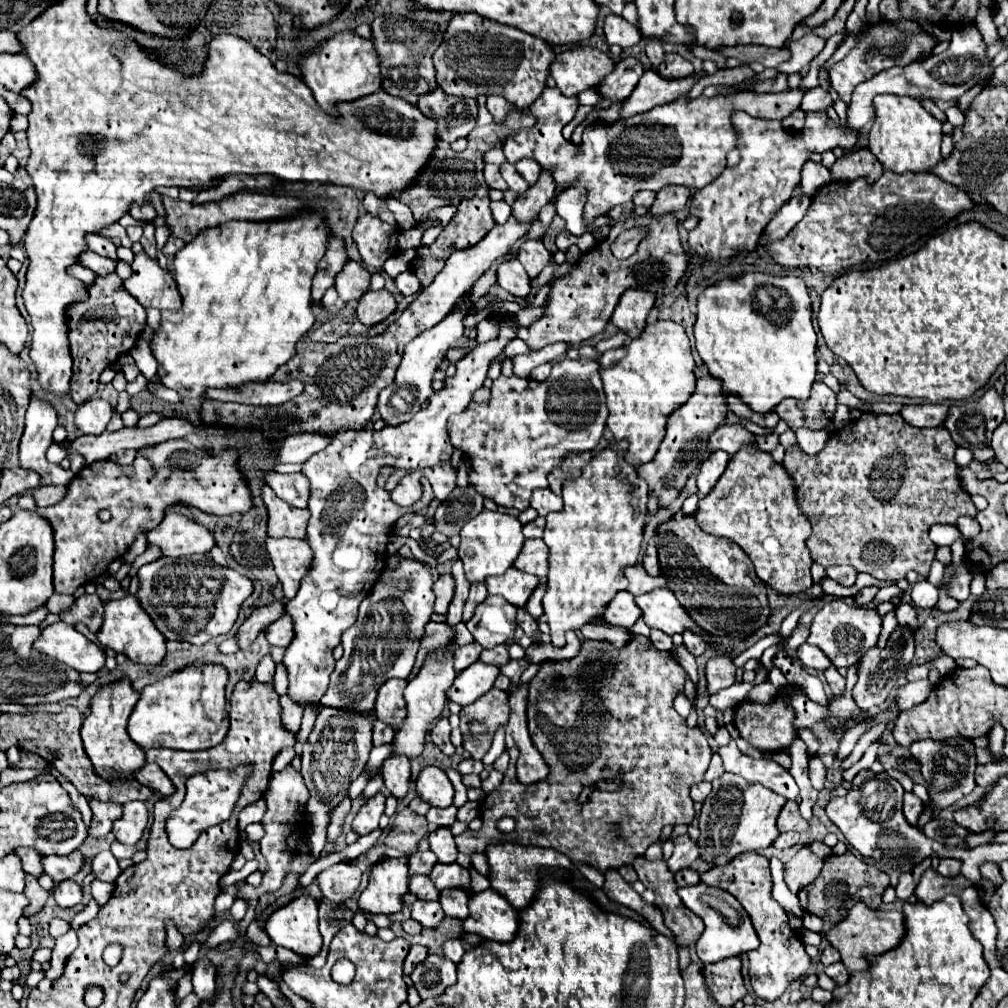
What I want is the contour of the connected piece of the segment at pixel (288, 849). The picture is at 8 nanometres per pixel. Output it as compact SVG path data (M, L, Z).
M288 765L284 771L272 773L264 799L266 799L266 803L268 803L266 815L264 815L264 819L262 819L262 825L266 827L266 835L262 837L260 847L262 847L262 853L264 853L264 857L266 857L266 863L268 863L270 871L264 875L260 887L250 887L250 885L246 885L246 883L240 883L240 893L238 893L238 897L246 899L246 903L250 905L248 911L246 911L246 917L240 921L240 927L242 927L242 929L246 929L246 927L252 923L252 919L254 919L254 909L258 907L260 895L264 895L264 893L268 893L268 891L276 891L276 889L282 885L286 873L290 871L292 859L294 859L296 853L298 853L298 851L296 851L296 849L298 849L298 839L302 837L302 827L298 825L300 815L298 815L298 811L296 811L296 805L308 801L308 789L304 787L302 775L296 773L292 765Z

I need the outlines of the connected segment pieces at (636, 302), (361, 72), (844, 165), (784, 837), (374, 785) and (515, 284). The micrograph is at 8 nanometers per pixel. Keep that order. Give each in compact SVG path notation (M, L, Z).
M640 289L626 291L610 321L620 331L624 331L630 339L636 339L646 325L646 317L648 317L650 309L654 307L654 301L656 301L656 297L652 293L644 293Z
M338 33L314 53L302 59L302 77L304 83L312 89L314 99L318 105L328 113L336 115L336 103L340 101L356 101L360 97L372 95L382 89L382 75L380 75L380 57L374 49L374 43L362 39L356 33Z
M856 149L846 153L842 159L834 163L830 169L832 181L856 181L866 179L868 183L874 183L884 173L884 167L876 163L876 157L870 149Z
M790 831L787 833L781 833L773 845L776 848L788 848L792 847L792 845L798 845L800 843L800 834L794 831Z
M378 775L378 777L374 777L374 779L370 779L365 789L363 790L362 793L363 798L368 800L374 797L374 795L381 790L383 785L384 785L384 780L381 775Z
M518 259L502 263L498 267L498 285L514 297L528 297L530 295L530 277Z

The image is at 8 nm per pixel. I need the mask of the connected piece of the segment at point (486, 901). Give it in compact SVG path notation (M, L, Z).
M494 889L470 897L470 917L462 921L468 933L490 941L512 941L518 933L518 911Z

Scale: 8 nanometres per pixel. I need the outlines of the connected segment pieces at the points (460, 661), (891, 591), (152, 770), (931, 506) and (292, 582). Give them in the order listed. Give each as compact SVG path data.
M470 643L470 645L464 645L464 647L458 647L456 653L454 653L454 669L460 673L464 671L466 667L470 667L472 663L478 661L482 653L482 647L480 643Z
M894 584L888 587L881 588L879 589L876 598L873 601L862 607L867 609L875 609L877 608L879 603L888 602L892 598L892 596L895 596L900 592L902 592L902 590Z
M146 763L144 769L140 769L140 773L136 773L136 779L138 779L138 783L150 787L152 791L156 791L162 797L168 797L176 791L172 781L164 775L164 771L160 771L160 767L156 767L156 763Z
M864 413L858 421L848 423L848 427L836 431L834 435L830 435L826 447L818 453L818 455L806 455L802 449L786 449L786 459L784 459L784 469L786 473L794 479L796 485L796 501L798 507L802 511L802 515L810 521L812 525L812 535L808 537L808 549L812 553L812 559L824 567L832 567L832 565L850 565L854 567L858 573L868 573L874 579L880 581L898 581L898 579L906 579L908 571L916 571L920 577L928 577L930 573L930 563L936 555L936 545L928 539L928 527L936 525L936 523L956 523L958 517L968 515L968 517L976 517L978 509L974 507L972 499L968 493L964 493L960 479L958 479L958 465L954 463L954 451L956 451L956 443L952 443L952 437L948 435L946 427L934 427L934 429L918 429L912 427L908 423L904 423L904 419L896 413L896 415L868 415Z
M272 539L266 541L270 559L274 563L276 575L284 587L286 599L292 599L298 593L300 581L312 567L312 549L306 541L300 539Z

